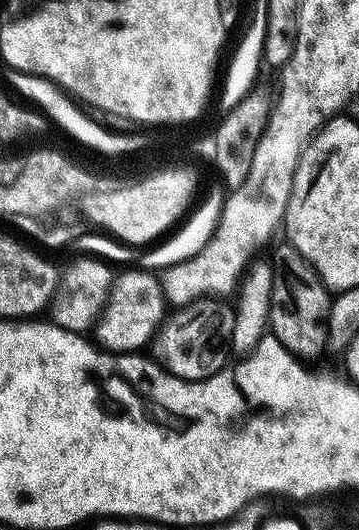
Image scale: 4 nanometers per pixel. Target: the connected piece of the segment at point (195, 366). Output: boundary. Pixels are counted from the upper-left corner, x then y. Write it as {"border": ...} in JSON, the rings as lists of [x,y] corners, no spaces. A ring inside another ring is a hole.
{"border":[[[202,299],[178,308],[174,313],[177,314],[174,317],[172,314],[162,324],[155,338],[155,357],[159,364],[184,381],[206,381],[211,375],[222,372],[226,368],[225,360],[231,357],[229,340],[235,327],[234,310],[230,306],[228,309],[225,303]]]}

